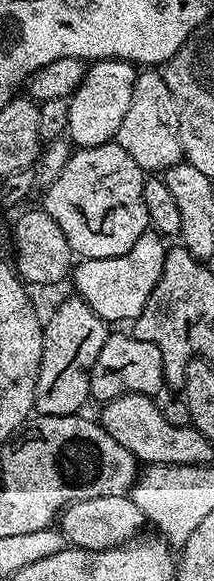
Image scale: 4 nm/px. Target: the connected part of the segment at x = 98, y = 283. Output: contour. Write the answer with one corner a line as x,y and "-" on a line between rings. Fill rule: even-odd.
150,229
139,237
139,241
135,241
135,245
131,245
131,249
127,253
123,253
119,257
81,259
79,265
74,266
71,272
71,283
77,286
76,294
85,299
87,305
91,305
91,309
95,309
97,316
106,323
116,325
120,319
135,320
139,317
139,313
143,313
143,305
147,305
147,297
151,297
151,289
155,289
155,285
163,273
166,250
166,240

